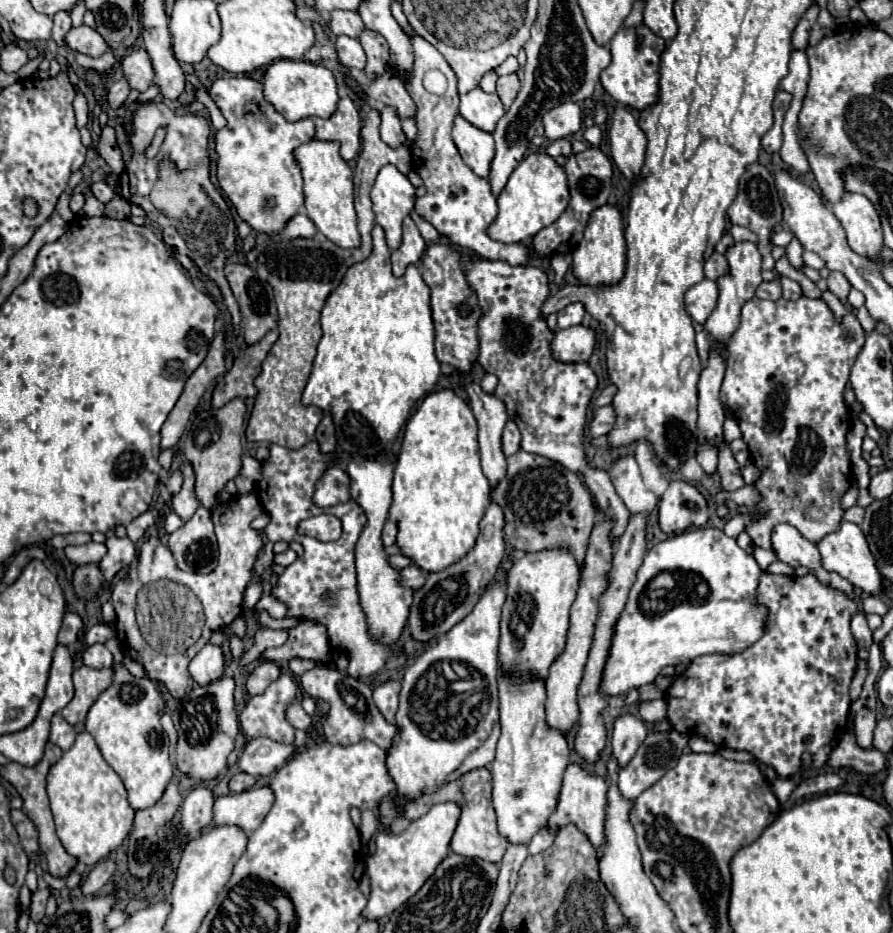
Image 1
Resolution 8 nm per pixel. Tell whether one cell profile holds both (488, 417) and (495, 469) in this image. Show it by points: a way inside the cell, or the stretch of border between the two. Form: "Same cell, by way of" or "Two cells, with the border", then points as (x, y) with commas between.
Same cell, by way of (490, 464)

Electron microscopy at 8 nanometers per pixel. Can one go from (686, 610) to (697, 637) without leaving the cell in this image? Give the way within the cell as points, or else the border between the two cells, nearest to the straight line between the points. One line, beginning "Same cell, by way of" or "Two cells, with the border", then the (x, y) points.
Same cell, by way of (689, 624)

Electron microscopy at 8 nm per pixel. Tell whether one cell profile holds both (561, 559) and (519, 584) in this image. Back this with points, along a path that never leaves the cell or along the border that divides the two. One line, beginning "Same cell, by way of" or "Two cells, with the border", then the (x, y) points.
Same cell, by way of (524, 584)

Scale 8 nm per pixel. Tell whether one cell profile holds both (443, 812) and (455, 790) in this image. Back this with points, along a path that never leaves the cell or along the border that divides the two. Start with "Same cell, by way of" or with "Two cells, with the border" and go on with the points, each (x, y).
Two cells, with the border (408, 822), (419, 819), (430, 810), (432, 805), (447, 802), (453, 802), (453, 804), (458, 805), (461, 811), (460, 820), (450, 843), (450, 851)

